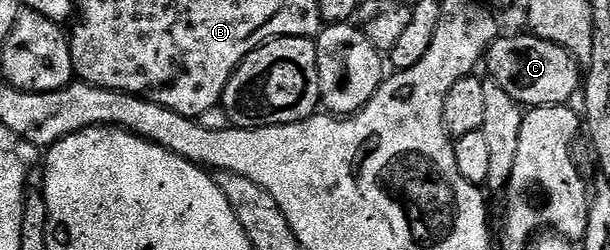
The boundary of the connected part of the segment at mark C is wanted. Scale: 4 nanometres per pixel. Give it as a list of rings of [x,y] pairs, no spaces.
[[[532,33],[525,35],[502,34],[489,47],[489,54],[483,60],[488,78],[494,79],[501,89],[522,108],[559,107],[572,104],[583,87],[582,64],[567,49],[551,41],[543,41]]]

